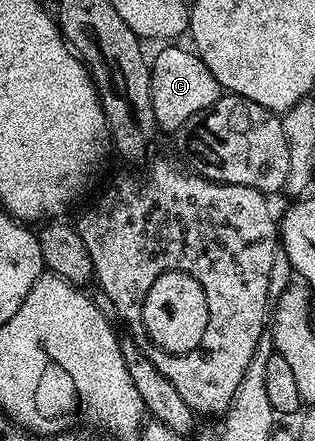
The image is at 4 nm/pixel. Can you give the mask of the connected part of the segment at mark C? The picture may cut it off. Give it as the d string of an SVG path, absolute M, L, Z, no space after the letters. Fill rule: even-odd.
M165 45L157 56L152 56L149 76L151 77L151 101L155 109L157 126L162 132L176 132L191 116L208 111L217 104L223 94L222 87L211 77L211 69L192 50L184 51L181 45Z

